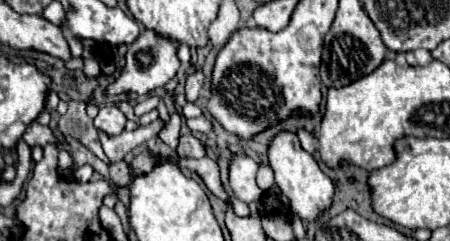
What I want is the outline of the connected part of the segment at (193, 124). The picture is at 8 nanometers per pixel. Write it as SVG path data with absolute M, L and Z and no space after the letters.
M206 116L190 118L190 120L186 120L186 124L188 124L188 128L190 128L192 132L202 132L202 134L212 132L212 122L210 122Z

